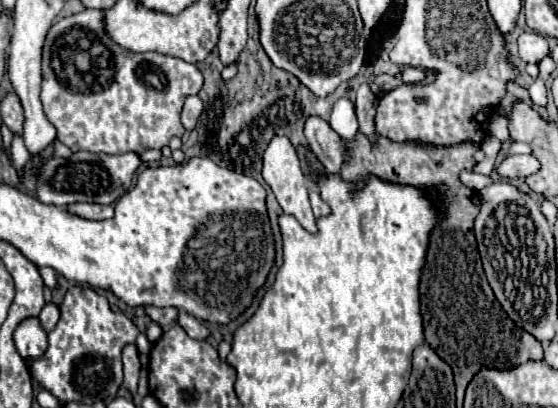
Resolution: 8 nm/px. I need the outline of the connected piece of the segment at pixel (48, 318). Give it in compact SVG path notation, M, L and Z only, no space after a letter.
M47 303L47 305L43 307L41 315L39 315L39 321L41 321L43 329L49 333L49 331L57 325L57 321L59 321L59 307L57 307L55 303Z

